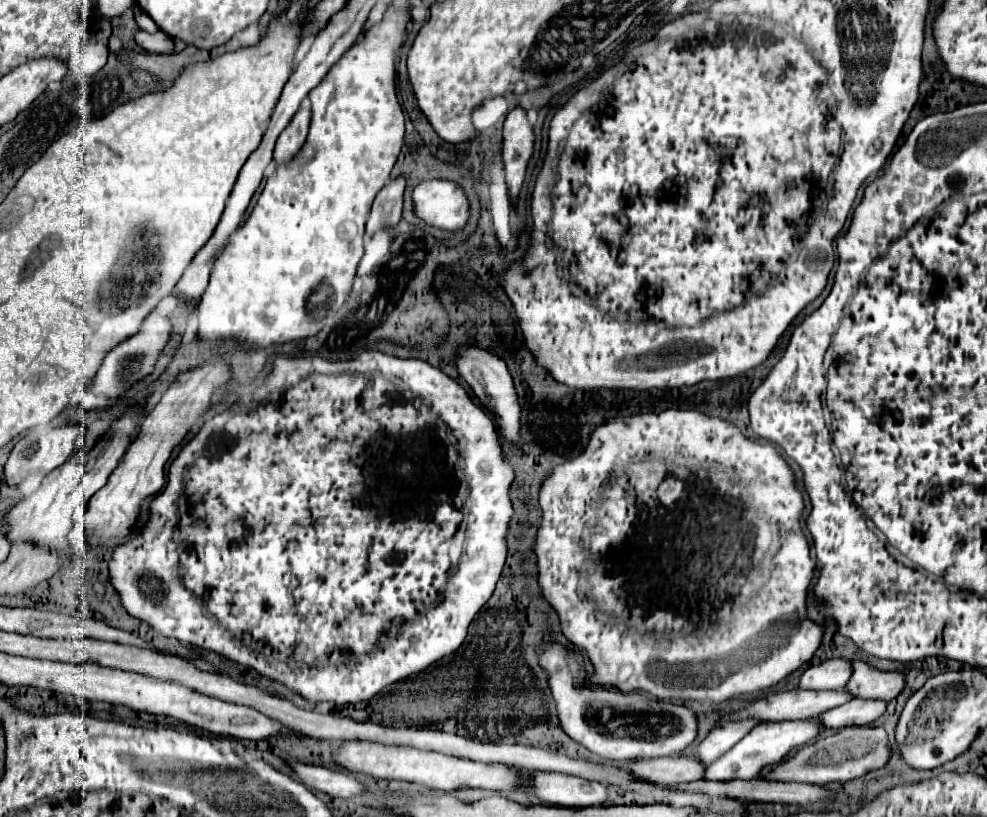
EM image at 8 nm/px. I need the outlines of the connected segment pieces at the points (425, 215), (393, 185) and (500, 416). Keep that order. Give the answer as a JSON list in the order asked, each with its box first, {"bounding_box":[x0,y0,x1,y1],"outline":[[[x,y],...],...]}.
[{"bounding_box":[414,180,468,230],"outline":[[[426,180],[414,194],[416,216],[446,230],[458,230],[468,222],[468,200],[464,192],[446,180]]]},{"bounding_box":[366,176,406,234],"outline":[[[396,176],[390,180],[376,196],[372,204],[370,218],[366,222],[366,232],[374,234],[382,226],[394,226],[402,218],[402,200],[404,200],[404,188],[406,188],[406,178]]]},{"bounding_box":[456,346,520,446],"outline":[[[460,346],[456,352],[456,368],[458,374],[468,382],[468,386],[474,390],[474,394],[480,398],[480,402],[492,412],[496,424],[500,426],[500,432],[510,438],[514,444],[520,446],[520,436],[518,436],[518,428],[520,428],[520,404],[518,404],[518,396],[514,390],[514,382],[512,376],[504,364],[504,360],[500,360],[498,356],[490,354],[488,350],[480,348],[480,346]]]}]

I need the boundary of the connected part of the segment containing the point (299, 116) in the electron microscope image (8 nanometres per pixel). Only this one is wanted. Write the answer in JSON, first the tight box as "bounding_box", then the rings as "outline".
{"bounding_box":[274,108,310,164],"outline":[[[300,108],[294,114],[294,118],[290,120],[290,124],[286,126],[286,130],[278,136],[278,142],[274,148],[274,162],[276,164],[288,162],[302,148],[306,134],[308,134],[308,126],[310,126],[310,110]]]}

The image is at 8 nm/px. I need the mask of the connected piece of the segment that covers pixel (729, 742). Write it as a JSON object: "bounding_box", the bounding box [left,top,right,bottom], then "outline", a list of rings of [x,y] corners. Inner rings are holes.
{"bounding_box":[694,718,762,764],"outline":[[[742,718],[736,722],[726,722],[722,728],[714,728],[698,746],[694,758],[698,758],[704,764],[712,764],[716,758],[734,748],[758,724],[762,722],[756,718]]]}

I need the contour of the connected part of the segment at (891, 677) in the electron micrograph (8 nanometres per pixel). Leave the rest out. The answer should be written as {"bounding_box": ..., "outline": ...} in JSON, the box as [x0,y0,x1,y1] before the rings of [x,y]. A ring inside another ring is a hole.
{"bounding_box":[844,660,906,700],"outline":[[[854,660],[854,674],[844,690],[856,698],[882,698],[894,700],[906,684],[904,672],[884,672],[862,660]]]}

